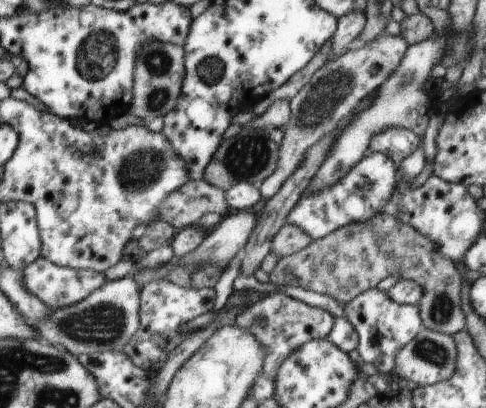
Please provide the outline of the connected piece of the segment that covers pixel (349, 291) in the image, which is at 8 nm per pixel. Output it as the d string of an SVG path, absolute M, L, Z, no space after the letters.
M385 210L366 223L351 223L341 227L289 256L279 258L269 273L268 281L277 286L294 286L330 295L347 304L354 297L376 287L382 279L396 275L398 279L414 279L422 285L424 293L419 303L419 313L424 327L456 335L466 329L462 311L460 289L461 271L448 257L438 253L436 245L420 235L411 225L396 219L393 212Z

